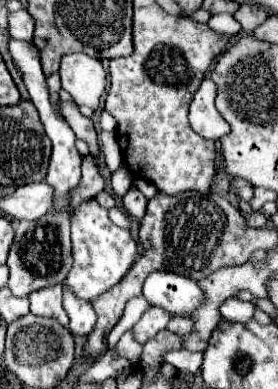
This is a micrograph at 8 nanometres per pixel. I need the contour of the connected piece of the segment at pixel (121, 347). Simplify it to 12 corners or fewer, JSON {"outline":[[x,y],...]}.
{"outline":[[132,330],[124,332],[116,352],[132,366],[138,366],[142,346],[132,338]]}

